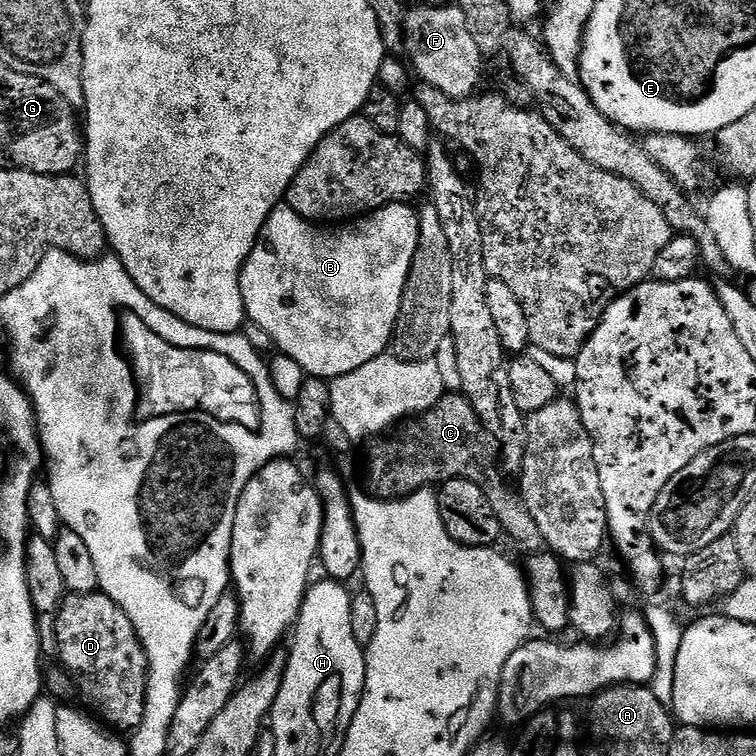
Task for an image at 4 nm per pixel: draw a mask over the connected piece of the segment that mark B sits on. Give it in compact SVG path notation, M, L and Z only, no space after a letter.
M411 203L391 204L385 208L379 208L366 216L353 219L351 222L341 223L339 226L321 226L319 223L300 216L287 206L274 209L270 218L264 223L260 231L260 239L256 241L254 250L248 255L248 263L241 273L241 284L244 294L244 310L249 321L252 320L280 347L279 351L289 356L294 362L298 362L300 369L309 377L329 382L339 381L341 376L350 374L366 362L385 355L389 351L388 343L394 340L396 324L400 321L400 308L404 305L404 292L408 289L408 276L412 273L412 263L415 262L420 251L420 214Z

